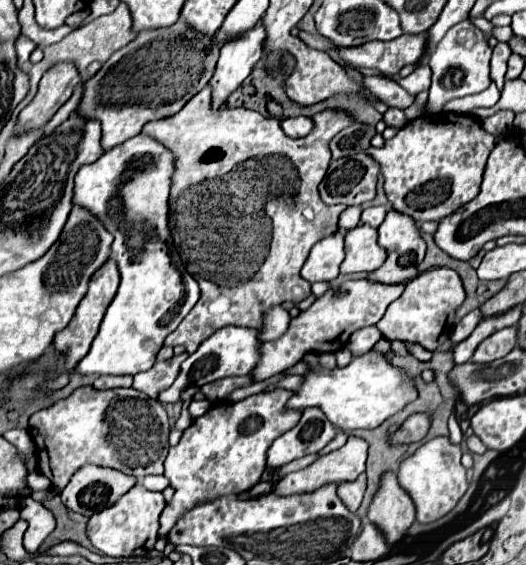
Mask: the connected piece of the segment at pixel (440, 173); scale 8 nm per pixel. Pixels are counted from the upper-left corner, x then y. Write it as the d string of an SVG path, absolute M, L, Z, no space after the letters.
M433 114L433 116L419 116L411 120L405 128L401 128L391 140L385 142L383 148L369 147L365 152L379 164L381 174L385 178L385 196L393 210L411 216L415 222L429 222L429 220L443 220L445 216L453 214L459 206L471 202L479 194L483 170L491 150L495 148L495 136L487 134L481 122L469 114Z

